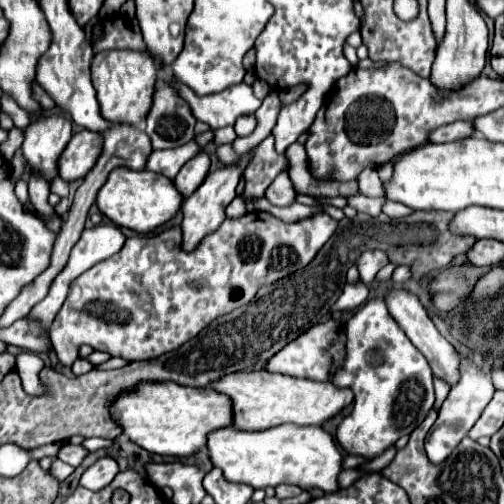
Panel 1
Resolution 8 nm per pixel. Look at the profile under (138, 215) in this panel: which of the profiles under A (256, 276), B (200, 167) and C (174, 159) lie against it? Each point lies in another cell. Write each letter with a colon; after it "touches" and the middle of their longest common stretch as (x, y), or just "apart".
A: touches (152, 232)
B: touches (177, 189)
C: touches (158, 173)

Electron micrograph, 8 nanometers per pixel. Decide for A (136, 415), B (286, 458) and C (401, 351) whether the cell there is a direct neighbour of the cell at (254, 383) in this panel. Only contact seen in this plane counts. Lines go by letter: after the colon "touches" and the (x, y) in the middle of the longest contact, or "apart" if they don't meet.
A: touches (229, 398)
B: touches (274, 426)
C: touches (344, 386)

